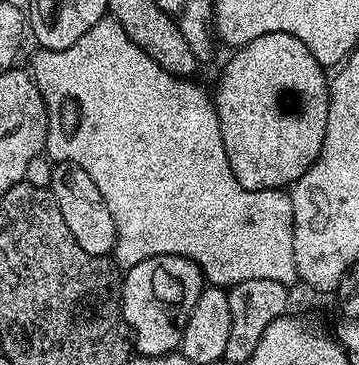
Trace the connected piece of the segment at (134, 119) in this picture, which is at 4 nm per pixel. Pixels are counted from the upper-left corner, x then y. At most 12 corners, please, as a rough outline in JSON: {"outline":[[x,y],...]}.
{"outline":[[100,18],[31,73],[128,268],[292,287],[293,199]]}

